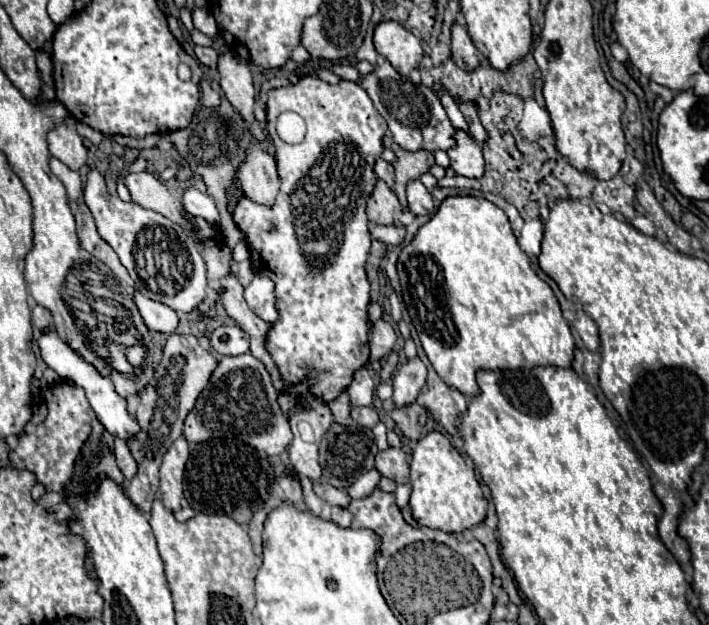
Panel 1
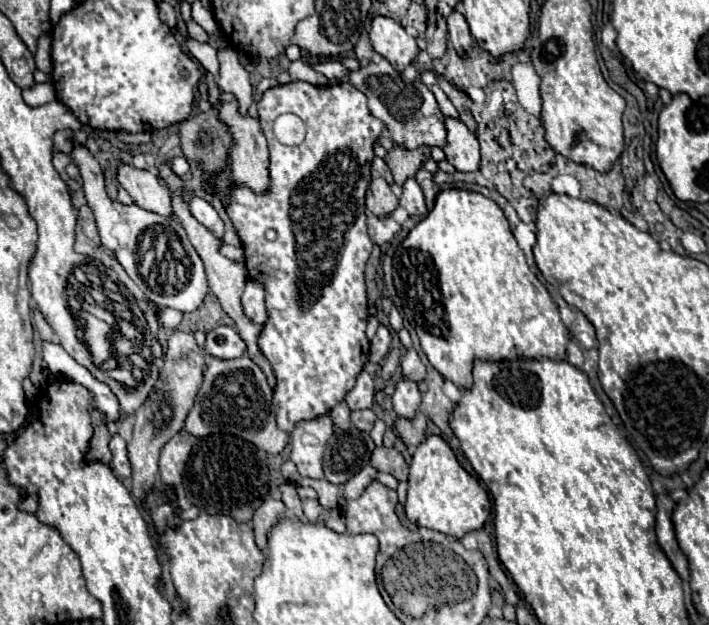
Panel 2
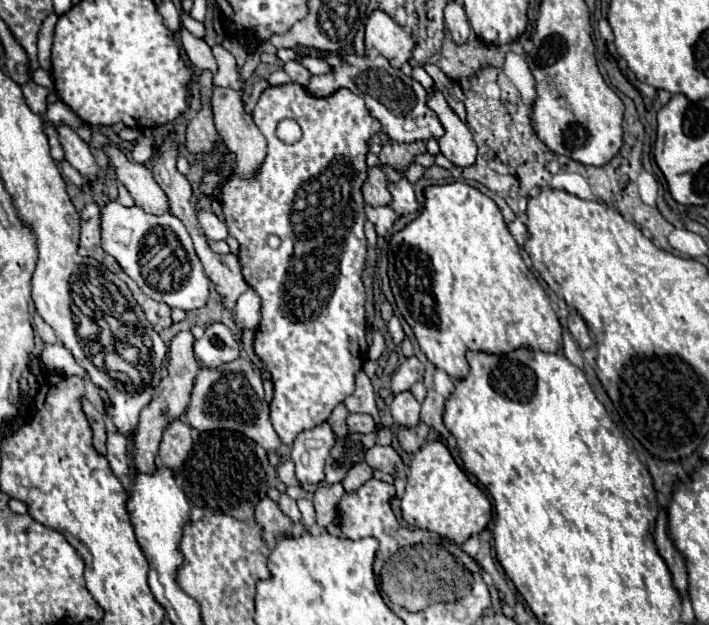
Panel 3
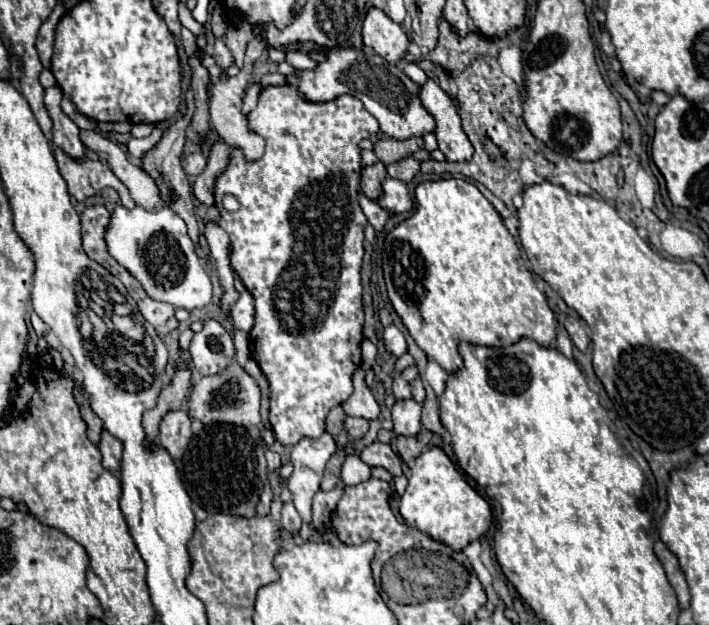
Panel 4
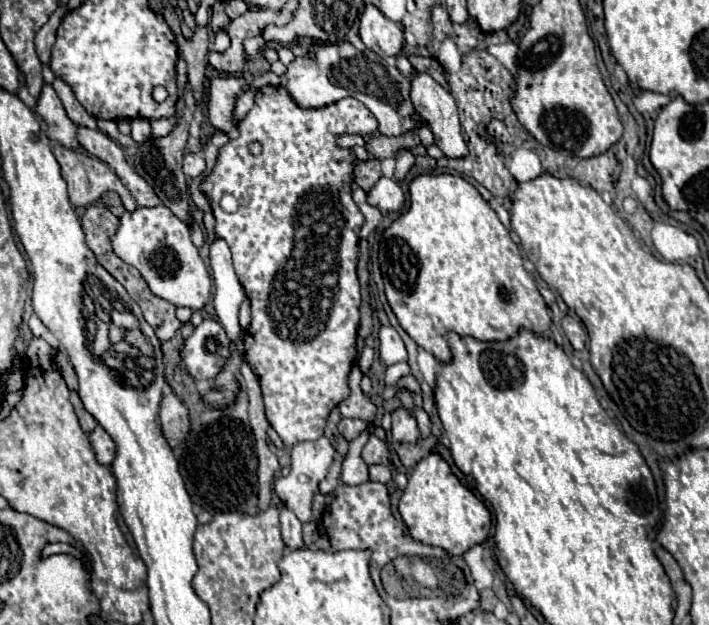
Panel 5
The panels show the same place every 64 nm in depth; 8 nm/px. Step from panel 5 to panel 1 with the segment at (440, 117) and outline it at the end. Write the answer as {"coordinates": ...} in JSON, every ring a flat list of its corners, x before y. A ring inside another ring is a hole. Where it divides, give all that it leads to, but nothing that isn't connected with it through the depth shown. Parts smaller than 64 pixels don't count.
{"coordinates":[[456,130,454,134,456,146,448,150,450,166,456,170,456,174,466,178,478,178,484,174,484,158,480,144,464,130]]}

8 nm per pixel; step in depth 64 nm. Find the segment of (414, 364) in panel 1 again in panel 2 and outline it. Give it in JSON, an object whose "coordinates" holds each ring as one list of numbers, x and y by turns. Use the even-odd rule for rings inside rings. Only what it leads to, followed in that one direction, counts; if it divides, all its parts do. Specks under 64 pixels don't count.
{"coordinates":[[398,380,396,392,392,394,392,406,398,416,412,420,418,412,418,406,420,406,420,392,418,392,416,382]]}

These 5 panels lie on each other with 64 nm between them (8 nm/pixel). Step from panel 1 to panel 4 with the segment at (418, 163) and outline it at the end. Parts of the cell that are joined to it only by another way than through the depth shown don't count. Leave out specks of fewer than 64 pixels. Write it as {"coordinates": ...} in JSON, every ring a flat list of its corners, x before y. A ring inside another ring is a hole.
{"coordinates":[[380,138,374,142,374,154,378,156,380,162,384,164,392,164,398,162,406,156,410,156,412,152,416,152,418,148,422,148,422,138,406,138,406,140,396,140,396,138]]}

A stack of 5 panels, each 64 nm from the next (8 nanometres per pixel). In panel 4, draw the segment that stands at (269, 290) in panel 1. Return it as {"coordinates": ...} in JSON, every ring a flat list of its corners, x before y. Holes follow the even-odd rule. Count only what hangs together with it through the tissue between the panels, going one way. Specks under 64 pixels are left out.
{"coordinates":[[242,292,240,300,236,302,236,308,232,308,232,318,234,326,238,330,250,330,254,324,254,300,250,292]]}

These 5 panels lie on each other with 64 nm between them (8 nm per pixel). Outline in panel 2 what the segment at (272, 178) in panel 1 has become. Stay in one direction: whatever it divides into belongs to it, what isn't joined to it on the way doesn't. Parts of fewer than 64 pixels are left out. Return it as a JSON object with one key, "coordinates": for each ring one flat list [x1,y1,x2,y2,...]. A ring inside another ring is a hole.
{"coordinates":[[222,92,220,94,220,108,218,108,218,118,228,126,230,134,232,134,232,178,234,182,242,182,246,186,250,186,254,192,264,192,268,188,268,144,266,144,266,136,260,130,258,120,250,118,250,116,242,116,238,112,238,100,234,98,234,94]]}

